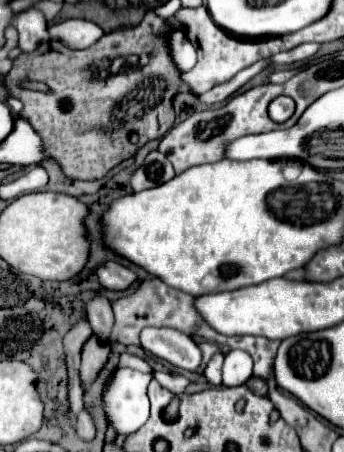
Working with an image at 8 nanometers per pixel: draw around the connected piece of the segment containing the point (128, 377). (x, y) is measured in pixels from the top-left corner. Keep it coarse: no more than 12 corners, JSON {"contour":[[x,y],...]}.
{"contour":[[118,366],[102,390],[116,436],[146,424],[150,374]]}

